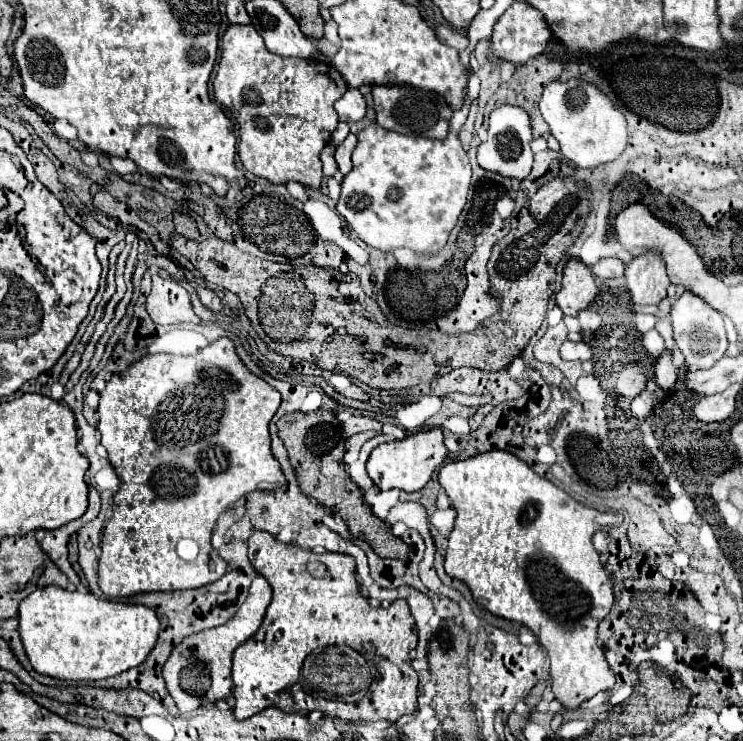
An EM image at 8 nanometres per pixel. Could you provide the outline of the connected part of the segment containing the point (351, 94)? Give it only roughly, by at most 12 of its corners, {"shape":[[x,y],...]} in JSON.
{"shape":[[359,89],[335,103],[339,121],[351,123],[365,117],[365,99]]}

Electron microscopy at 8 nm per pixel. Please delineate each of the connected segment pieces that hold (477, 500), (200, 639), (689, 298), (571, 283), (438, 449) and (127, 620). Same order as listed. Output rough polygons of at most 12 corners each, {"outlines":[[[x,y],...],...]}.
{"outlines":[[[507,451],[441,467],[445,573],[525,625],[565,709],[615,685],[581,505]],[[257,575],[225,625],[185,637],[163,665],[181,713],[231,697],[231,657],[261,625]],[[701,297],[671,305],[673,339],[687,367],[723,357],[723,317]],[[571,259],[555,299],[565,315],[577,317],[599,289],[589,267]],[[441,429],[375,447],[379,491],[413,493],[445,461]],[[43,587],[19,603],[33,669],[99,681],[141,665],[153,609]]]}

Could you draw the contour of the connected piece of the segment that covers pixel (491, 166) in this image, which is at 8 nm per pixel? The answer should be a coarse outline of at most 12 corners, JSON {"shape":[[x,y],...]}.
{"shape":[[515,105],[491,111],[477,163],[523,181],[533,165],[531,119]]}

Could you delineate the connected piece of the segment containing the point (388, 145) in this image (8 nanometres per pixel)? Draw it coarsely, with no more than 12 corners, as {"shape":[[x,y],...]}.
{"shape":[[357,133],[337,213],[379,251],[437,253],[471,183],[459,141]]}

